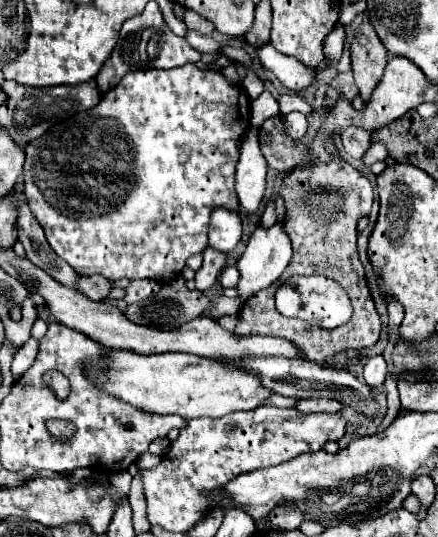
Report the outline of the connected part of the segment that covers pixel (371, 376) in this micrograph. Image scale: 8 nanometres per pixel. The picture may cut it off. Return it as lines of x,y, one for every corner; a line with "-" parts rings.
381,355
377,357
371,357
365,365
365,383
373,389
383,389
383,381
385,381
385,373
387,373
387,363

